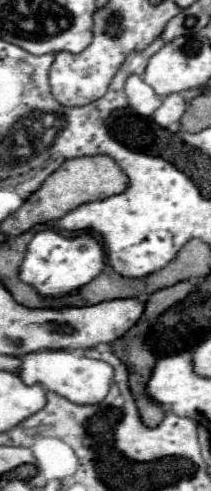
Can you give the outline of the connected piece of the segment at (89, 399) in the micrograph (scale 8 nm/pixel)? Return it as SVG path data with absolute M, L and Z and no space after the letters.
M36 351L36 353L28 353L28 355L20 355L20 369L18 369L18 377L26 383L26 385L34 385L40 383L44 389L54 391L70 401L74 401L76 405L92 405L92 403L100 403L112 383L112 375L114 369L110 365L106 365L104 361L96 361L78 353L70 353L70 351Z

